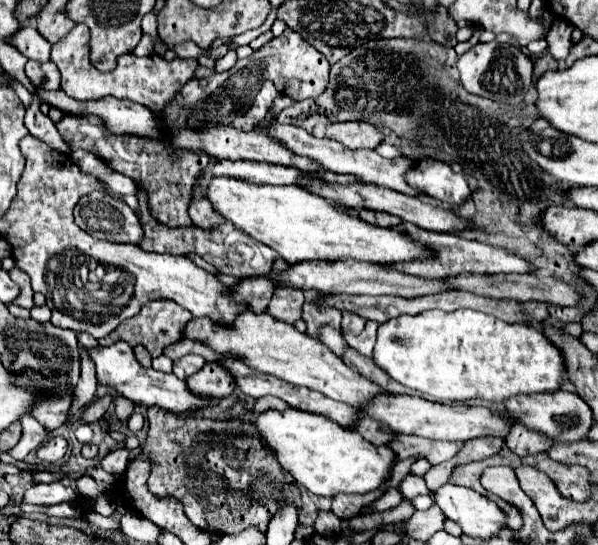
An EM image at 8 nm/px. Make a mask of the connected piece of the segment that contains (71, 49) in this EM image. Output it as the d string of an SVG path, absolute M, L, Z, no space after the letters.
M76 24L68 36L58 40L52 46L52 62L58 66L62 76L62 90L76 98L76 100L100 100L104 96L116 96L116 98L130 98L152 112L158 112L164 108L164 104L192 78L194 70L198 68L198 62L194 58L190 60L172 60L166 62L162 56L152 54L146 58L138 58L134 54L122 54L118 58L118 66L112 72L98 72L90 64L90 48L88 48L88 26Z

